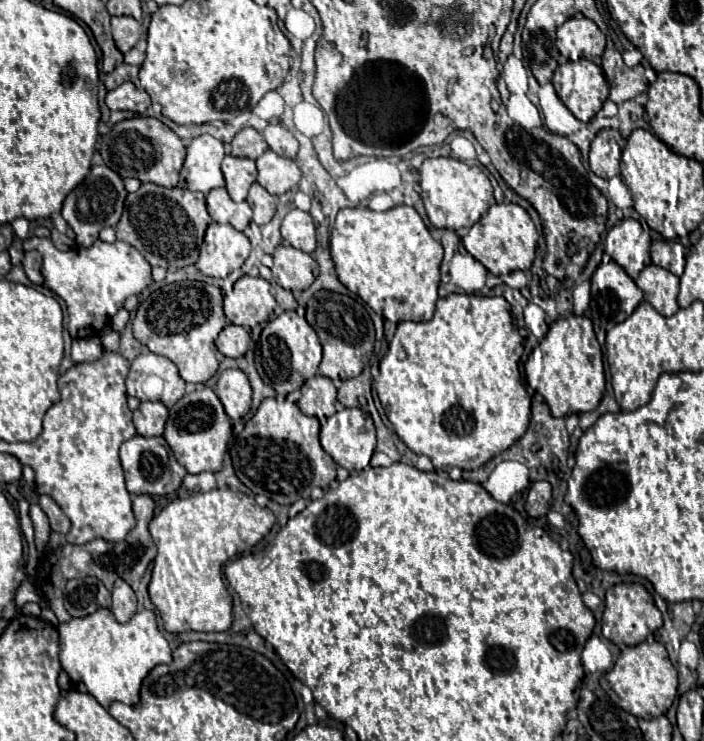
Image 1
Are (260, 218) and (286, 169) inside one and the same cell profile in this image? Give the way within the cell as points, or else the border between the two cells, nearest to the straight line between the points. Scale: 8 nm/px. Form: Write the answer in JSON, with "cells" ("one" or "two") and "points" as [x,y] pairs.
{"cells":"two","points":[[257,181],[269,194],[275,196]]}

